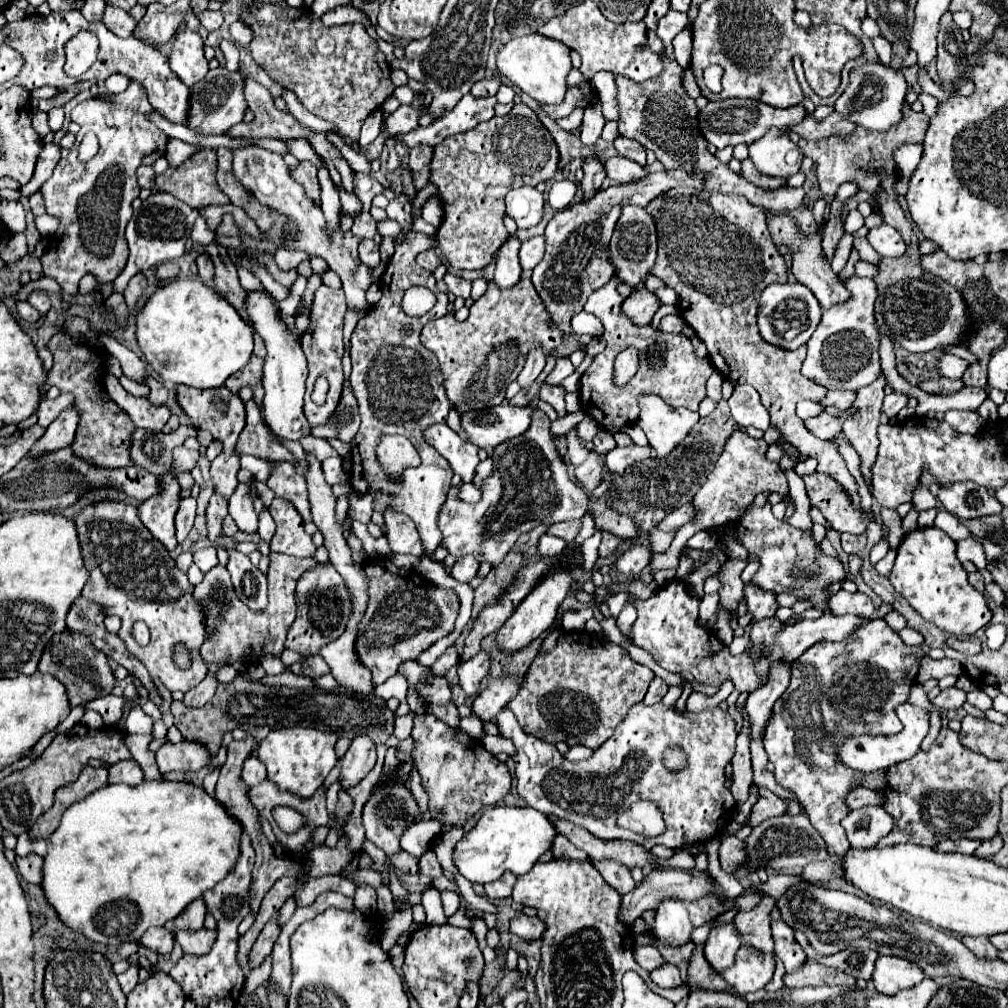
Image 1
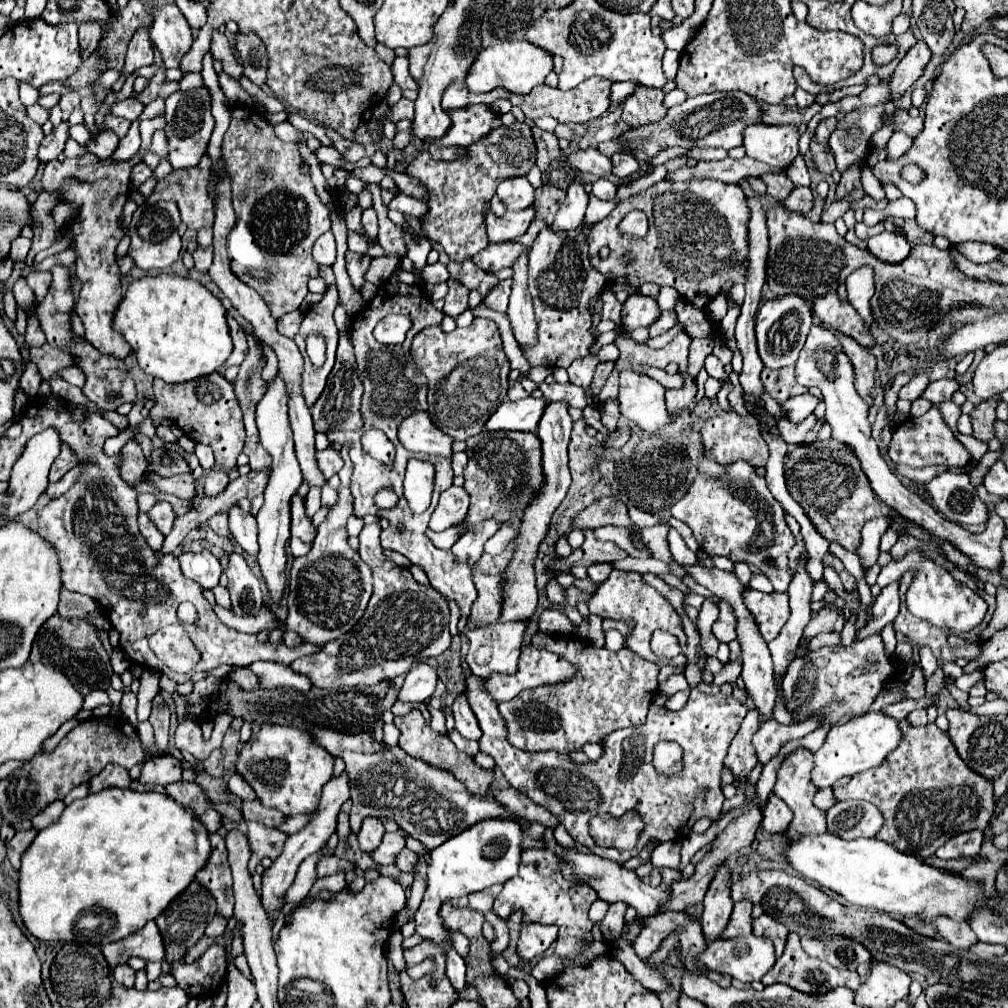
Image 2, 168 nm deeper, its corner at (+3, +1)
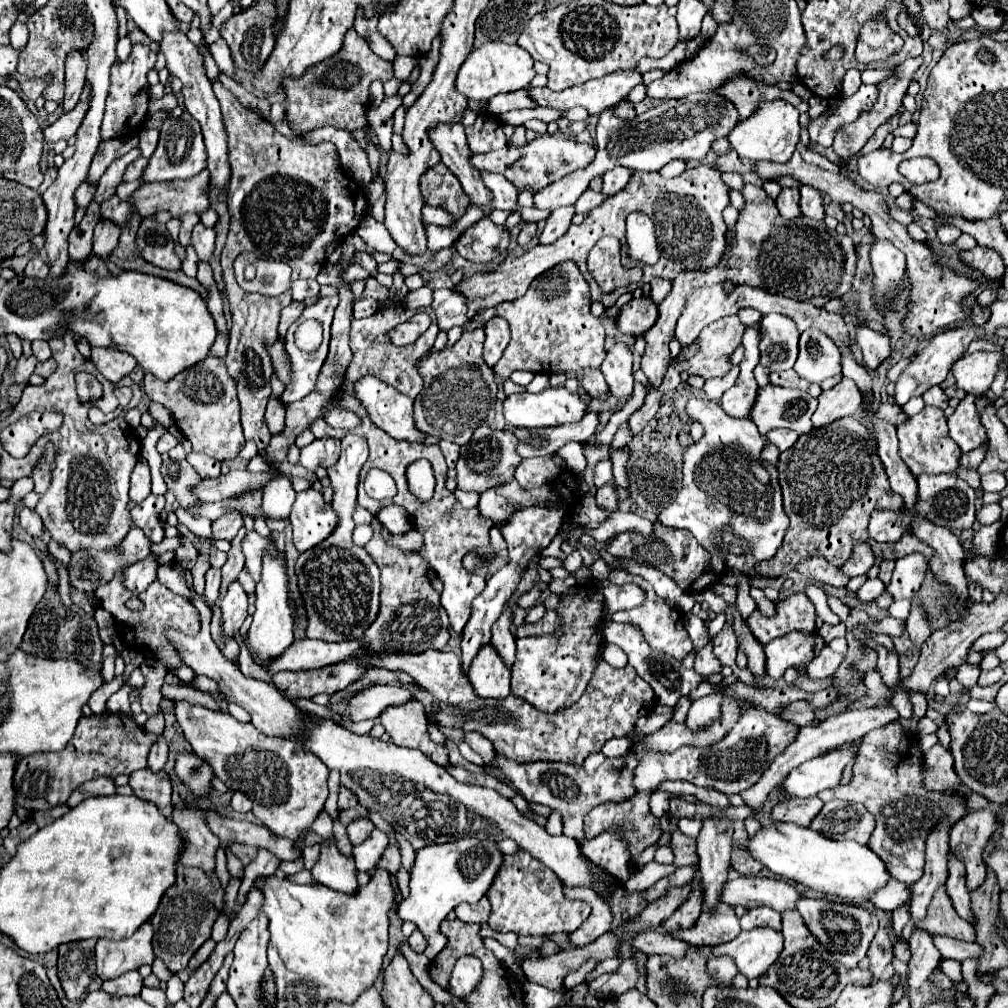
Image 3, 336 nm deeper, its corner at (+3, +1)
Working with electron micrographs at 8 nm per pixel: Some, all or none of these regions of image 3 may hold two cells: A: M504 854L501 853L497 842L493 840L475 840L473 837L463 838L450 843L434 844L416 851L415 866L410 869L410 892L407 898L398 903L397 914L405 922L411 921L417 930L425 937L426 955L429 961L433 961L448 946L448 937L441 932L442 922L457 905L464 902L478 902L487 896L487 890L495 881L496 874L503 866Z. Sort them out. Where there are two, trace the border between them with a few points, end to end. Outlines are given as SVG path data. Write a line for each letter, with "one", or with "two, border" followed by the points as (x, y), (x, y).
A: one

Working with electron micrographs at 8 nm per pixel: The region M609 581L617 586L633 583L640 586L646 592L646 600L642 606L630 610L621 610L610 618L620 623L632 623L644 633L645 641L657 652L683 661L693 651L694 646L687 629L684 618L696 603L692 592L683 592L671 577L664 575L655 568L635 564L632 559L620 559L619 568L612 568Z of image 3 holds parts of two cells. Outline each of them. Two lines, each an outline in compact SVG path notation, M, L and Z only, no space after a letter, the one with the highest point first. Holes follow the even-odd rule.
M627 558L620 559L618 569L643 577L643 579L652 585L653 590L659 597L665 599L671 607L680 609L684 614L688 614L696 603L692 592L683 592L671 577L664 575L658 569L635 564L635 561Z
M618 568L611 569L608 579L617 586L629 583L636 584L646 592L646 600L642 606L637 606L630 610L618 611L618 613L610 617L611 620L620 623L635 624L636 627L640 628L640 632L644 633L645 641L651 646L651 649L663 653L664 655L671 656L675 658L676 661L683 661L683 659L693 651L693 642L685 628L684 618L686 614L682 613L680 609L675 609L675 607L668 605L665 599L662 599L662 597L659 597L659 595L655 593L652 585L649 584L648 581L640 577L640 575L632 575Z

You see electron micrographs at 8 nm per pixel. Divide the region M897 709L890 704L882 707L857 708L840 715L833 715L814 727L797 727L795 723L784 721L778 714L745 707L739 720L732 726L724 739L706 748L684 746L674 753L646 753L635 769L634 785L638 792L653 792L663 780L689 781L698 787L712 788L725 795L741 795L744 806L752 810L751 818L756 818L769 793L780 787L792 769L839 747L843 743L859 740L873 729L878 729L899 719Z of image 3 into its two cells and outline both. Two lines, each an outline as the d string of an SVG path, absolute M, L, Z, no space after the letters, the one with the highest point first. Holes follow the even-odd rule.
M887 704L882 707L848 710L840 715L833 715L829 717L829 719L825 719L825 721L818 726L799 728L793 742L788 745L778 757L775 757L771 765L768 765L768 769L766 772L763 772L759 781L751 785L750 788L739 792L741 799L745 802L744 806L750 807L752 810L752 814L750 815L751 818L756 818L757 815L763 811L763 803L767 801L769 793L771 793L775 787L780 787L784 777L787 777L792 769L799 767L799 765L806 763L806 761L810 761L810 759L815 759L817 756L832 751L833 747L839 747L843 745L843 743L848 743L849 741L859 740L863 738L864 735L867 735L867 733L870 733L871 730L888 725L888 723L896 721L899 718L897 709Z
M745 707L739 720L732 726L724 739L706 748L684 746L674 753L646 753L635 769L634 785L638 792L653 792L663 780L689 781L698 787L712 788L725 795L739 794L759 781L768 765L790 745L797 736L795 723L784 721L778 714Z

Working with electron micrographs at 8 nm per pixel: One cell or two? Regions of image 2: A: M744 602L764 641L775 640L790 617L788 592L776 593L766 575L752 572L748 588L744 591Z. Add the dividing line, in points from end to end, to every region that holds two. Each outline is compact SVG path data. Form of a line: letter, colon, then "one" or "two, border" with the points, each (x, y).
A: two, border (748, 588), (768, 593), (774, 592)

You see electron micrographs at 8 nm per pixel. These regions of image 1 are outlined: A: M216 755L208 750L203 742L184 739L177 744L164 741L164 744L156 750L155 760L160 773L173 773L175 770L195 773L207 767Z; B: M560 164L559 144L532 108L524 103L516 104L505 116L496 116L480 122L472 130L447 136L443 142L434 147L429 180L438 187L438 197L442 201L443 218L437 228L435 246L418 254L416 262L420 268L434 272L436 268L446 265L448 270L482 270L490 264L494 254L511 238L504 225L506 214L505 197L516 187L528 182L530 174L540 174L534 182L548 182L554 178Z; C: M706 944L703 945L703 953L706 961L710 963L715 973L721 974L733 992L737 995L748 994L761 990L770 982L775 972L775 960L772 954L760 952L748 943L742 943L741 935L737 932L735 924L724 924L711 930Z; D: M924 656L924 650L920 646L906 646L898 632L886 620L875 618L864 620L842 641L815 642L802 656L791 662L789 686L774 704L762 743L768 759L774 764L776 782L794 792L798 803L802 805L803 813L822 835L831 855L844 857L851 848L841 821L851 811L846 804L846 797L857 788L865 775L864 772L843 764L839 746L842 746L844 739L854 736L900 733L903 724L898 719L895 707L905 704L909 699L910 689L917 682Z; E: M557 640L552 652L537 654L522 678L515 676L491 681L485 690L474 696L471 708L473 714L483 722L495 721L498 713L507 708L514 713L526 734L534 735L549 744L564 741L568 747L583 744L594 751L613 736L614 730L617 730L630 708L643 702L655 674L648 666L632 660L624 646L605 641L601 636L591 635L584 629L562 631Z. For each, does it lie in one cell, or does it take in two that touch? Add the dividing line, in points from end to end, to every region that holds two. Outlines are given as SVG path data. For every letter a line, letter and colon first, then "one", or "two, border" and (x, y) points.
A: one
B: one
C: two, border (743, 943), (735, 953), (733, 963), (722, 975)
D: one
E: two, border (522, 678), (517, 691), (505, 704), (505, 707)

